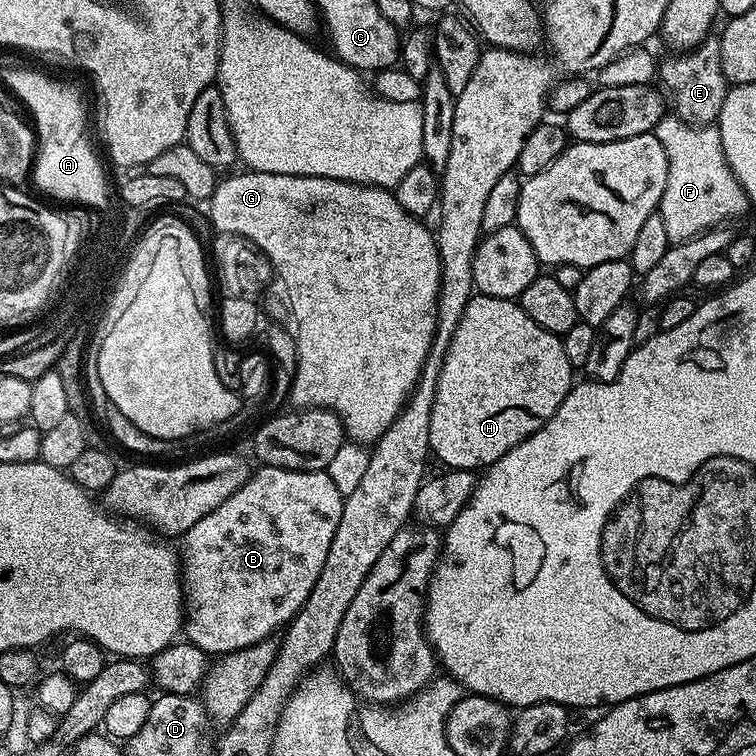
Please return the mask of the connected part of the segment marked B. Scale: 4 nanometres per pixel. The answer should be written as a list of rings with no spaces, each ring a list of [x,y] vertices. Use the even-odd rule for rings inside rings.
[[[267,466],[257,469],[222,506],[210,510],[206,518],[198,518],[182,537],[184,552],[182,548],[179,553],[180,583],[184,589],[182,632],[187,643],[216,658],[269,639],[296,617],[296,611],[304,605],[310,590],[314,590],[322,566],[326,566],[334,530],[342,522],[344,497],[338,486],[330,482],[327,471],[299,472]]]

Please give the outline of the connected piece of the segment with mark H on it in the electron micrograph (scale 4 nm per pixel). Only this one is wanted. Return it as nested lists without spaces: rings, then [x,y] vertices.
[[[473,295],[472,301],[462,310],[462,318],[458,321],[458,328],[454,330],[454,338],[450,338],[450,348],[446,350],[446,358],[442,362],[442,370],[438,374],[438,388],[434,394],[434,404],[430,410],[430,434],[428,447],[431,455],[441,460],[445,469],[466,468],[469,470],[483,470],[498,462],[502,454],[514,450],[518,442],[530,438],[546,421],[562,406],[562,398],[571,390],[574,383],[574,370],[570,366],[570,358],[566,358],[566,350],[561,337],[554,335],[550,330],[542,330],[526,310],[522,310],[516,300],[503,300],[493,296]]]

